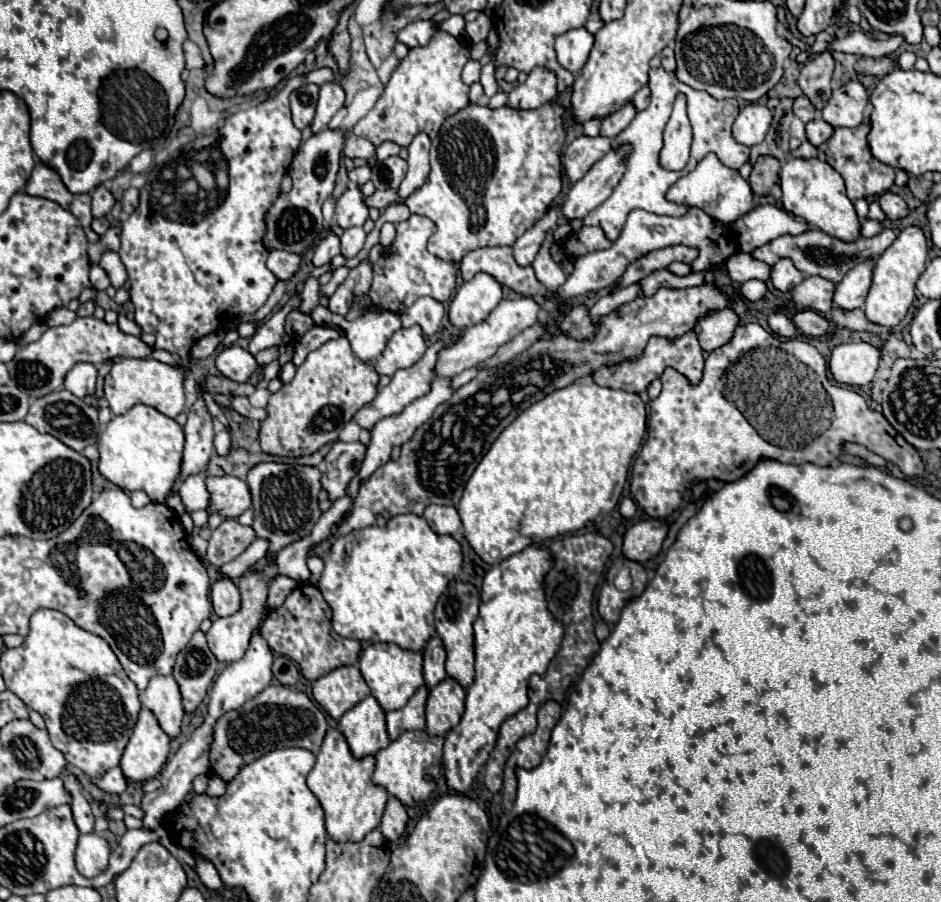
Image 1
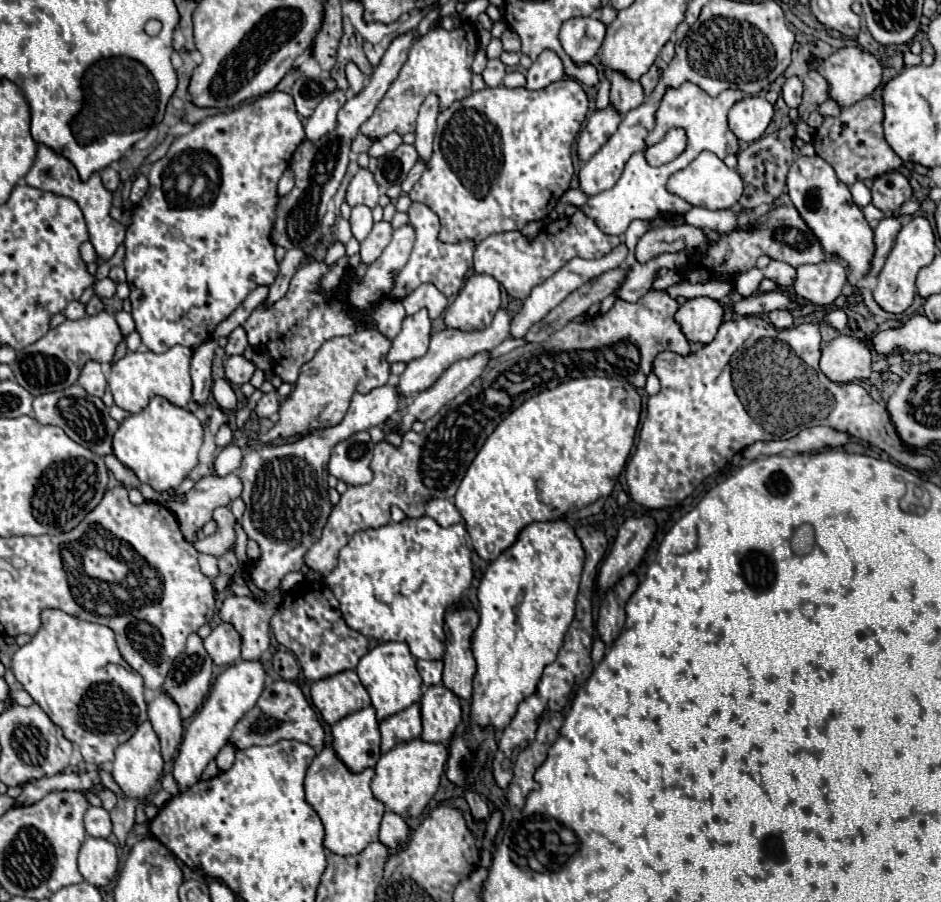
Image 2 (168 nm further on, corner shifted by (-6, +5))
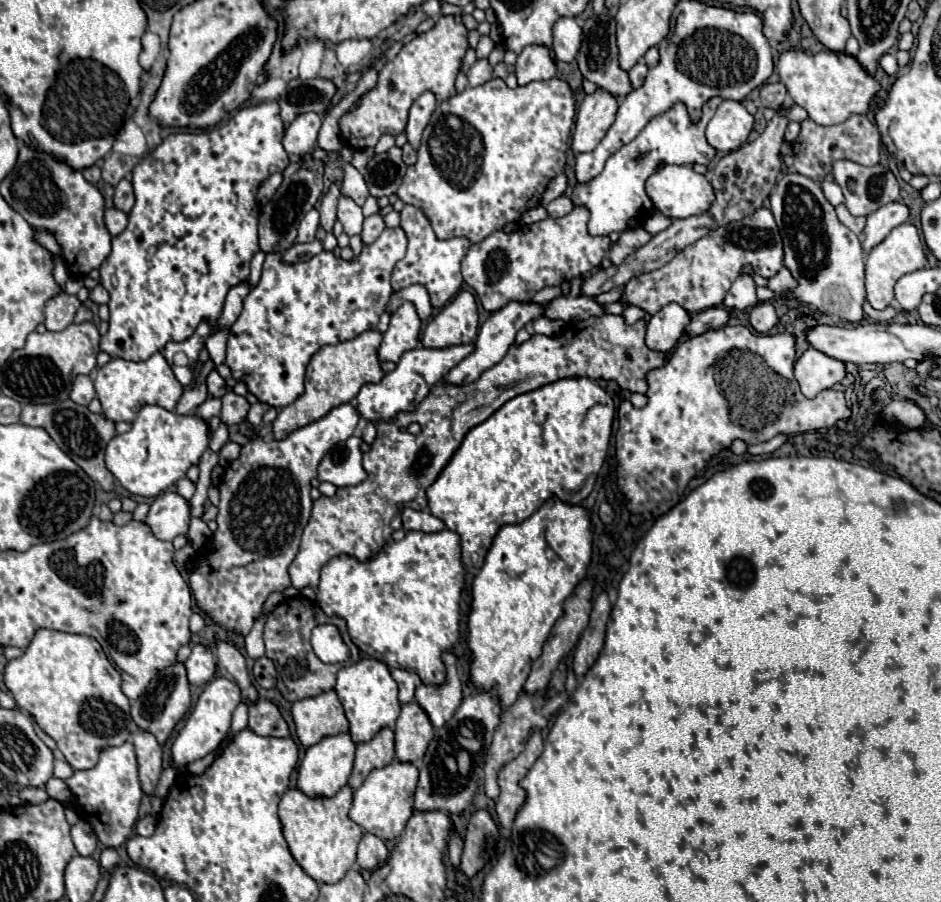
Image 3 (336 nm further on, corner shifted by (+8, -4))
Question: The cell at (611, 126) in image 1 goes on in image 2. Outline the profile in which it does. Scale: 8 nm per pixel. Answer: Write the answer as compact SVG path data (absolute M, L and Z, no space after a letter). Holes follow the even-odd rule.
M618 73L608 75L612 89L610 89L610 105L620 113L626 115L628 111L640 107L644 103L642 85L638 81L630 81Z

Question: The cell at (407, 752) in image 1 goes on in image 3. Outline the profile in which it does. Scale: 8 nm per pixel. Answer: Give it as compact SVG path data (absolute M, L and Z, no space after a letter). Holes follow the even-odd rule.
M392 762L384 768L376 768L368 774L364 784L354 792L354 802L348 812L350 820L356 822L368 834L378 836L380 840L394 840L404 830L408 818L412 816L412 796L416 790L416 772L414 764Z

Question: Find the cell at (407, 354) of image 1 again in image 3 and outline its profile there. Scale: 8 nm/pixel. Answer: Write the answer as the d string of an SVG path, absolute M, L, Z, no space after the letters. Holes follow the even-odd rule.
M404 302L390 318L390 326L384 332L382 344L378 348L380 360L398 362L400 356L408 350L414 350L420 342L420 318L412 302Z

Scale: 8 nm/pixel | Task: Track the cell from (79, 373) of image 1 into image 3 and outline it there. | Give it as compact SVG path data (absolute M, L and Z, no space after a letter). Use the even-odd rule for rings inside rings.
M76 376L74 388L72 388L72 392L70 392L70 398L72 398L76 404L88 406L94 396L96 396L96 392L94 392L94 384L92 384L90 376Z

